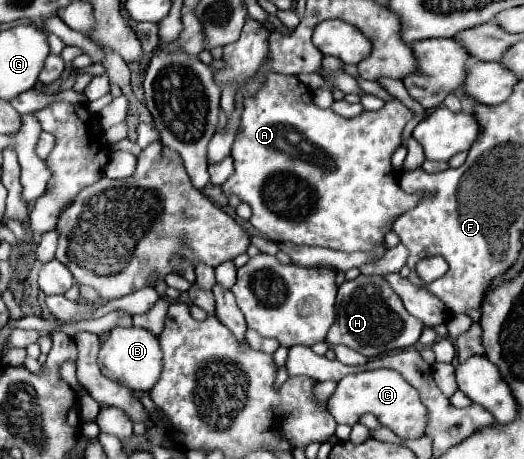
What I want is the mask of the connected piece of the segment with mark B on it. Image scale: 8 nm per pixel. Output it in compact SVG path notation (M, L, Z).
M113 327L107 335L107 341L103 341L103 345L101 345L101 351L97 355L97 365L109 373L105 377L109 377L111 381L125 385L127 389L131 389L135 393L147 393L159 381L161 367L163 367L159 341L153 333L149 333L145 329Z

